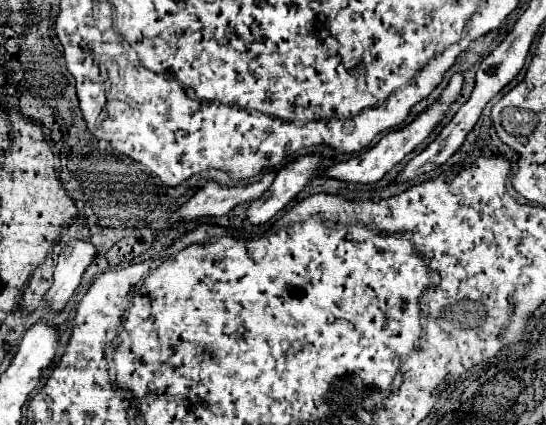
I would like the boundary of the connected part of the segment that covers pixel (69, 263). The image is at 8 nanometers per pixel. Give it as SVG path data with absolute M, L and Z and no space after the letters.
M71 240L63 248L63 252L59 254L59 262L55 266L53 284L43 296L51 314L59 314L65 308L67 300L73 296L85 268L93 262L95 254L97 254L95 246L83 240Z

